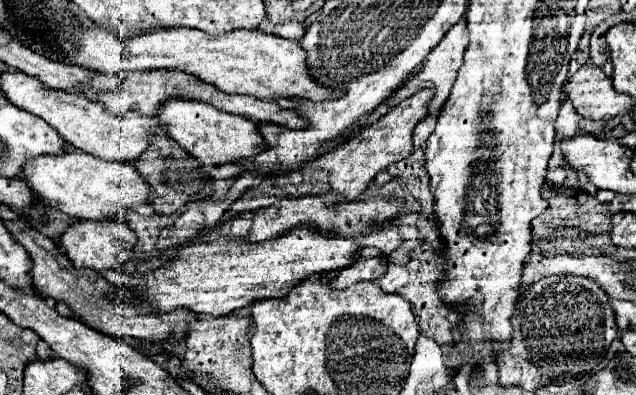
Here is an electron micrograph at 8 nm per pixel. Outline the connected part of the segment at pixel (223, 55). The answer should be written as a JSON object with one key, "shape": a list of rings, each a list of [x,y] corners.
{"shape":[[[94,23],[84,25],[76,31],[80,49],[68,57],[68,61],[88,67],[100,73],[120,73],[120,71],[152,71],[152,69],[170,69],[192,73],[204,83],[218,87],[224,93],[240,93],[260,99],[308,99],[324,101],[344,95],[344,91],[330,91],[320,87],[308,75],[306,51],[298,41],[288,41],[282,37],[266,35],[262,31],[230,31],[218,37],[206,35],[198,29],[156,29],[140,37],[132,37],[126,43],[116,41],[116,37]]]}

